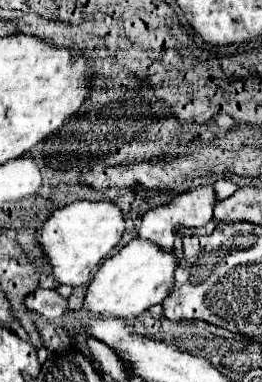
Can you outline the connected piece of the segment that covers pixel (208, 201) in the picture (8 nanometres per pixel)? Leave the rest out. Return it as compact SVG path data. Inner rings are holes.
M201 185L201 187L193 187L185 193L179 193L171 199L171 203L167 205L159 205L149 209L143 219L141 219L141 227L139 227L139 237L141 239L149 239L165 249L173 247L173 227L175 225L183 225L183 227L201 227L205 225L211 217L213 217L213 207L217 203L217 195L213 185Z

